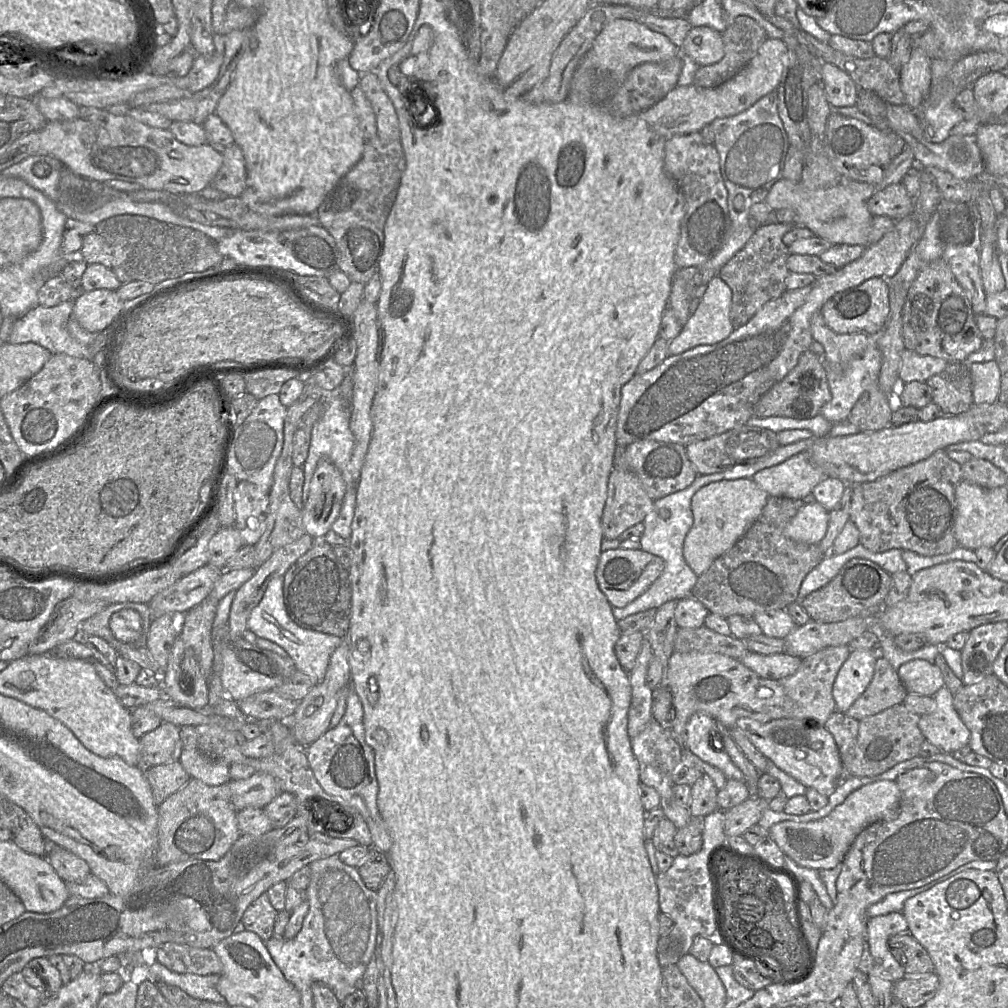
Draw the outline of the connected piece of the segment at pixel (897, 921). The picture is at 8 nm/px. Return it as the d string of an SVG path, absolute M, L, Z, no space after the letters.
M901 912L869 917L866 922L866 939L869 962L878 965L893 983L906 975L901 965L893 957L888 939L897 934L909 933L907 922Z

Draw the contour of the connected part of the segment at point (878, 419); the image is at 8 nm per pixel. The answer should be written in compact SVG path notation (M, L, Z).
M874 382L859 398L847 422L857 426L861 432L879 431L889 427L891 414L888 395Z

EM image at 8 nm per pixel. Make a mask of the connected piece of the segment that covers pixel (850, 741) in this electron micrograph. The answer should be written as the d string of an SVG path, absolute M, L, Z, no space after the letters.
M835 711L828 718L825 727L834 737L838 746L841 761L843 764L843 776L840 781L849 776L849 765L852 761L859 730L859 721L848 716L846 713Z

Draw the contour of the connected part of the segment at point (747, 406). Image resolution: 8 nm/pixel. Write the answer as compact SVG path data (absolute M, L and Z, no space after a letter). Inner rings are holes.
M910 214L896 222L892 230L878 242L870 244L859 259L838 268L830 275L816 278L804 288L786 290L779 298L767 302L745 325L734 329L724 340L667 356L655 368L643 374L636 373L621 390L615 429L616 443L627 447L634 442L653 440L686 446L747 424L762 395L781 381L797 365L800 355L809 350L813 342L812 316L820 312L822 306L839 292L856 287L874 277L887 280L894 277L923 236L922 232Z

